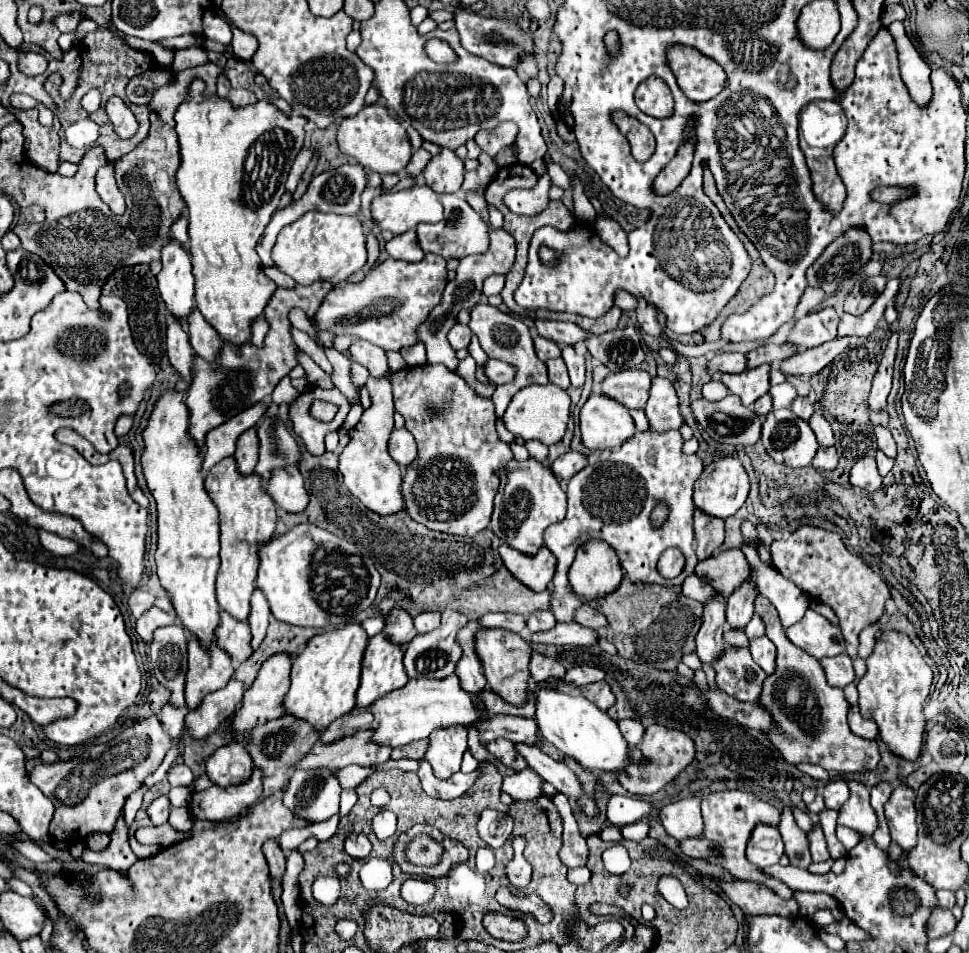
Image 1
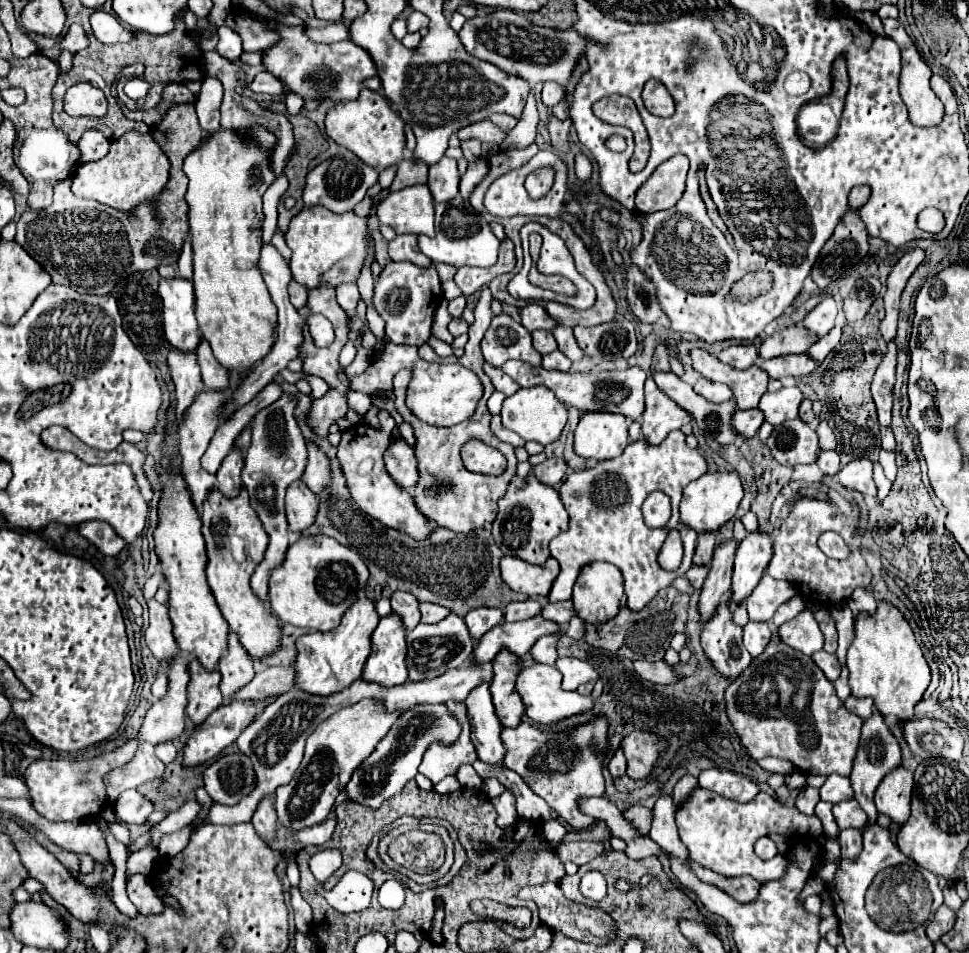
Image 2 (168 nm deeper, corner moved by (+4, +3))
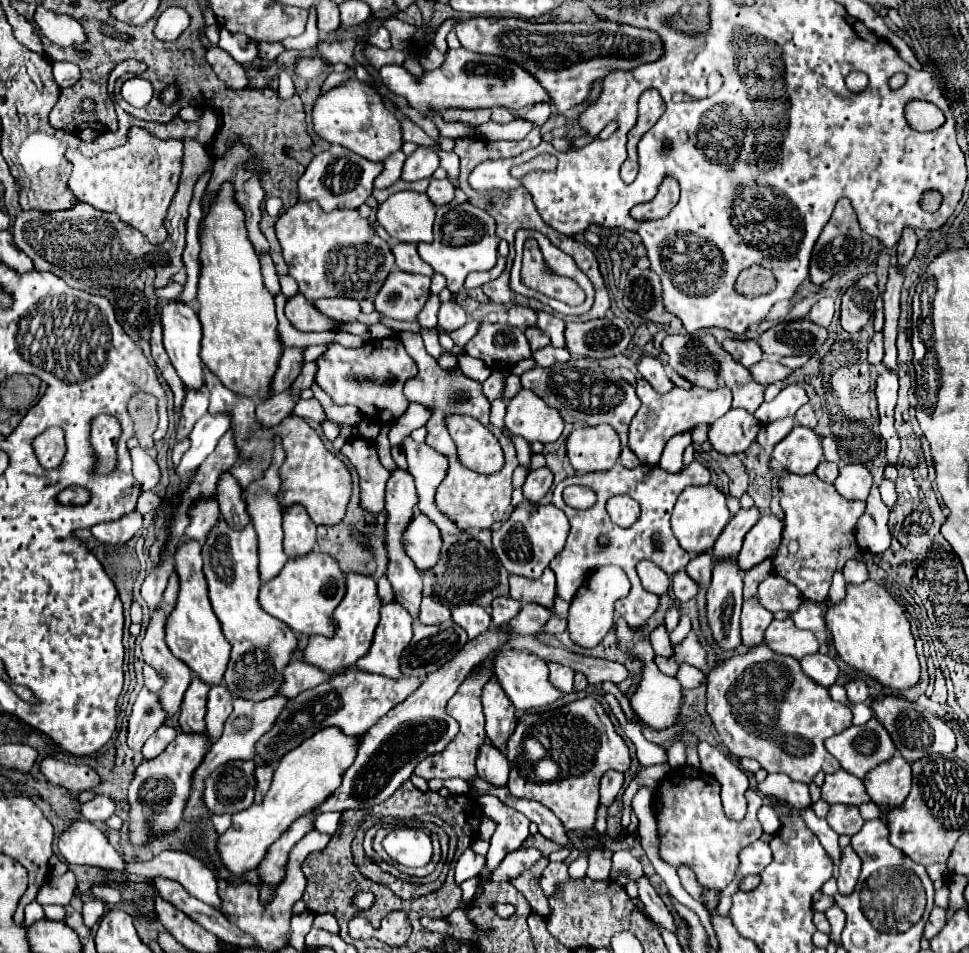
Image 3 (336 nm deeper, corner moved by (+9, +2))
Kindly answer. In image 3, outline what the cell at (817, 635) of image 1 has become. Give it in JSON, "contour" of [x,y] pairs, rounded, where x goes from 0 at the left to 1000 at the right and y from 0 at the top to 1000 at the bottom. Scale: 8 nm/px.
{"contour":[[[797,651],[788,665],[788,674],[801,686],[819,688],[828,693],[834,686],[844,684],[844,672],[836,661],[826,661],[819,657],[817,651]]]}

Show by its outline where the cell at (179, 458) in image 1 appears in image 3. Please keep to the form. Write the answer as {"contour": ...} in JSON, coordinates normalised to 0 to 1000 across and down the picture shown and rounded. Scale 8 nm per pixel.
{"contour":[[[188,569],[180,581],[182,600],[186,604],[186,623],[180,642],[171,655],[171,676],[182,690],[186,690],[198,705],[204,707],[208,716],[215,720],[223,720],[229,716],[231,701],[237,693],[237,676],[229,665],[227,653],[223,651],[217,630],[215,615],[208,600],[208,583],[204,569]]]}

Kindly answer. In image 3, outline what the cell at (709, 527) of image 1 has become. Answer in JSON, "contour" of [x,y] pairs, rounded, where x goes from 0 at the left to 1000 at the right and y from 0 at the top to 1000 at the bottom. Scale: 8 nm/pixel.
{"contour":[[[731,579],[716,583],[712,592],[708,594],[708,602],[720,613],[720,615],[731,615],[735,607],[735,586]]]}

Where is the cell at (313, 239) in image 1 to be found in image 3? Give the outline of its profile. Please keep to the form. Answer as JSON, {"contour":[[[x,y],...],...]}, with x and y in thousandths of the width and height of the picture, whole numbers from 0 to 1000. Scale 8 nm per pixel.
{"contour":[[[326,210],[308,212],[289,225],[283,241],[299,290],[308,296],[310,306],[318,315],[345,311],[357,311],[369,317],[386,315],[407,281],[402,256],[386,243],[382,231],[374,229],[369,220],[334,222]]]}

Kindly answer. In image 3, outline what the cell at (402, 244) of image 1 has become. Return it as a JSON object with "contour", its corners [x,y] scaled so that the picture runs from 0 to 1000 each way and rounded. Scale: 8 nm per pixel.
{"contour":[[[407,256],[405,264],[409,269],[409,279],[415,285],[423,285],[423,288],[438,288],[442,292],[446,292],[448,283],[444,277],[440,277],[431,264],[429,264],[429,256]]]}

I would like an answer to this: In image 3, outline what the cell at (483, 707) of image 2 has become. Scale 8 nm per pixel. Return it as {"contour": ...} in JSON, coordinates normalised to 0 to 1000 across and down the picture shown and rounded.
{"contour":[[[499,781],[495,787],[495,793],[491,797],[493,814],[502,818],[508,825],[522,825],[524,812],[526,812],[526,802],[522,793],[510,785],[508,781]]]}

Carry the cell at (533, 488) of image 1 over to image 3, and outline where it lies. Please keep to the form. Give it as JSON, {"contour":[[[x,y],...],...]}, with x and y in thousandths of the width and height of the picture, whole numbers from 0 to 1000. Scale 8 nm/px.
{"contour":[[[541,525],[539,531],[533,533],[522,548],[518,548],[518,554],[508,558],[510,579],[514,581],[524,602],[557,607],[559,600],[566,596],[566,592],[572,588],[572,583],[582,575],[586,556],[588,556],[588,550],[580,535],[570,533],[570,529],[555,531]]]}

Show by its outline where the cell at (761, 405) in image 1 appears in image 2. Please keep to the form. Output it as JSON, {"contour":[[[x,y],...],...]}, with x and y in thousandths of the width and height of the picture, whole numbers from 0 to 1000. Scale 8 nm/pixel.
{"contour":[[[761,429],[759,435],[756,435],[756,446],[759,446],[759,452],[765,456],[765,459],[777,459],[779,452],[785,448],[787,444],[787,435],[785,435],[785,429],[771,429],[771,431],[765,431]]]}

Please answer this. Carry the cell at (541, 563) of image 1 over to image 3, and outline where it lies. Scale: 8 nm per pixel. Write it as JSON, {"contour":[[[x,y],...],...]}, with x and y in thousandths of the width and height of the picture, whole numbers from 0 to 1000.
{"contour":[[[568,596],[561,598],[557,609],[547,609],[539,604],[526,604],[526,625],[537,632],[551,632],[561,638],[572,636],[574,625],[574,609]]]}

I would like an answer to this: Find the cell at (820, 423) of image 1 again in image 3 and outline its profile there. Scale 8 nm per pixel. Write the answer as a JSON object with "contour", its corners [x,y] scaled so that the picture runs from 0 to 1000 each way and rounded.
{"contour":[[[850,460],[848,462],[848,468],[850,468],[850,478],[854,485],[867,485],[867,478],[865,478],[865,468],[859,460]]]}

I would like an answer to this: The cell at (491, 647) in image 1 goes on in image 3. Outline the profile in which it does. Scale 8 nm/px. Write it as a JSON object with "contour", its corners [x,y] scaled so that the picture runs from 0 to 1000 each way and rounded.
{"contour":[[[508,709],[508,714],[504,714],[497,724],[497,741],[502,749],[502,772],[506,781],[520,787],[526,770],[533,764],[533,745],[528,743],[524,730],[520,730],[512,709]]]}

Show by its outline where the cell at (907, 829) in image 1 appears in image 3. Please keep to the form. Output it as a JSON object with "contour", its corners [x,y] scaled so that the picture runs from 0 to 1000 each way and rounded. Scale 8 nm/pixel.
{"contour":[[[927,789],[892,814],[892,825],[900,842],[916,848],[929,846],[935,839],[939,831],[939,821],[941,806]]]}

